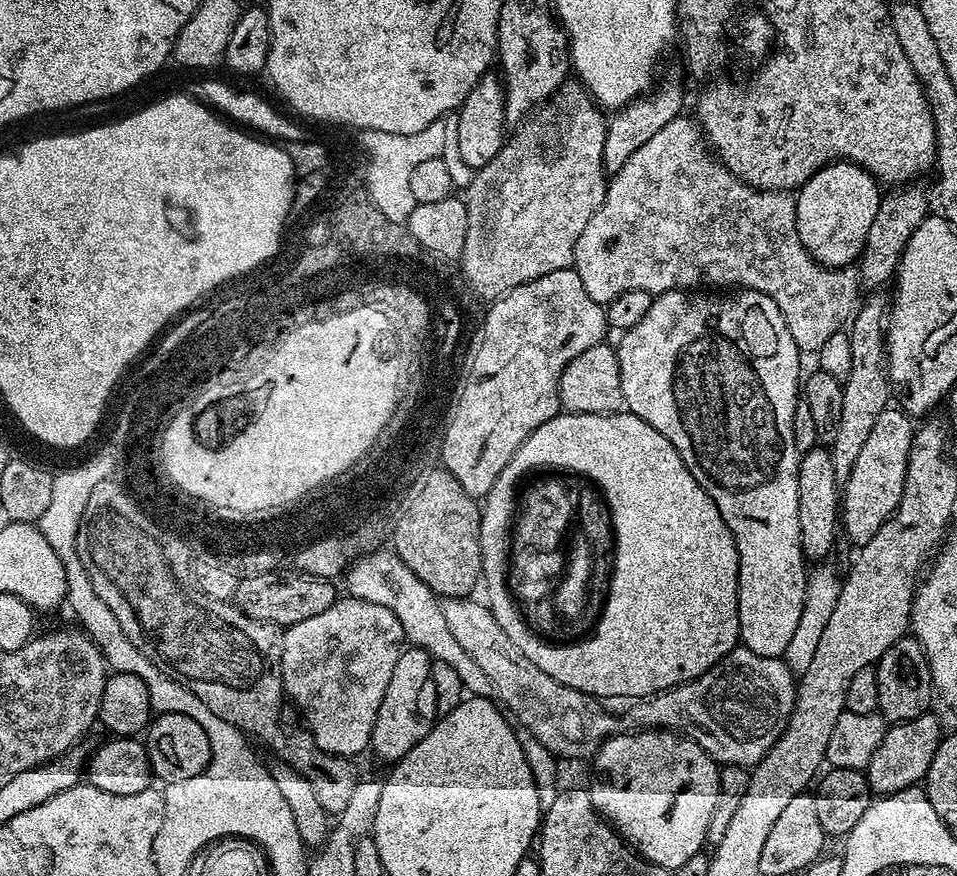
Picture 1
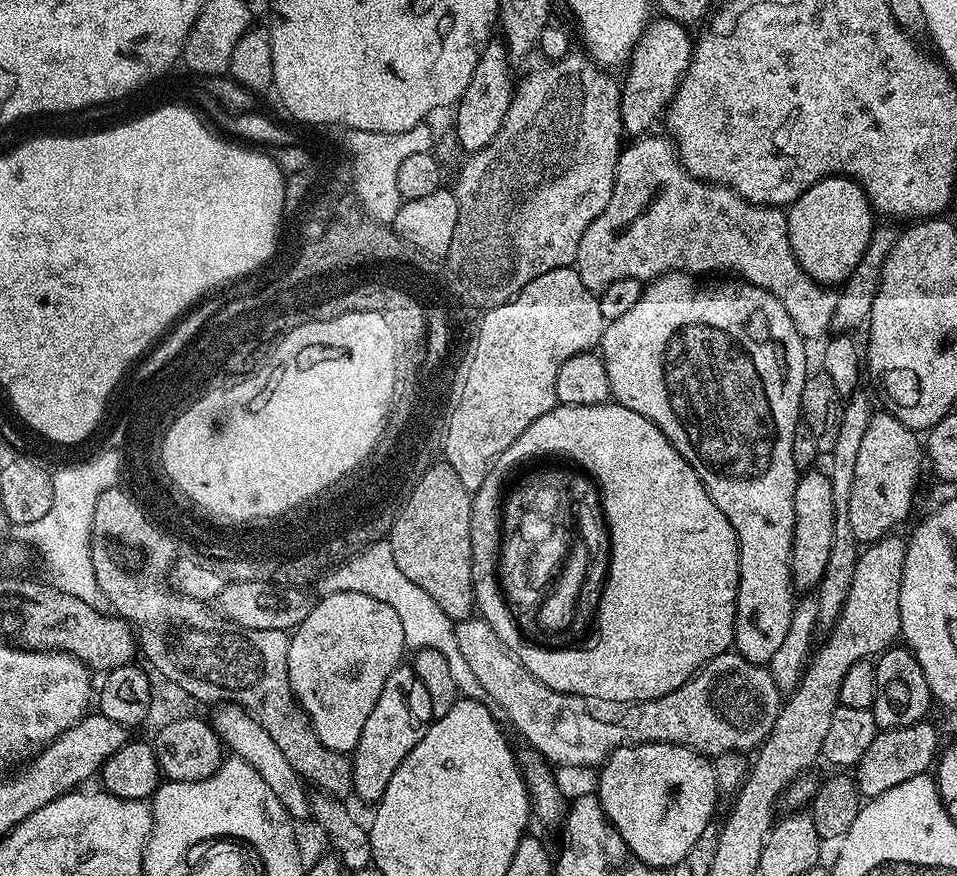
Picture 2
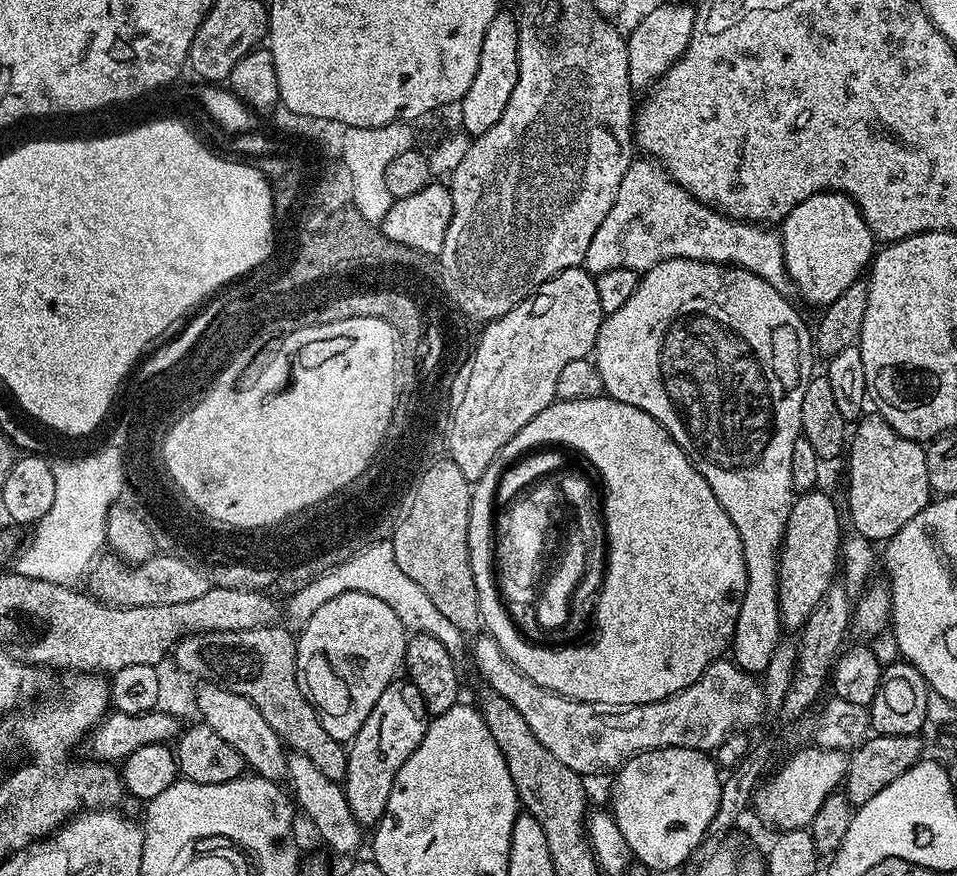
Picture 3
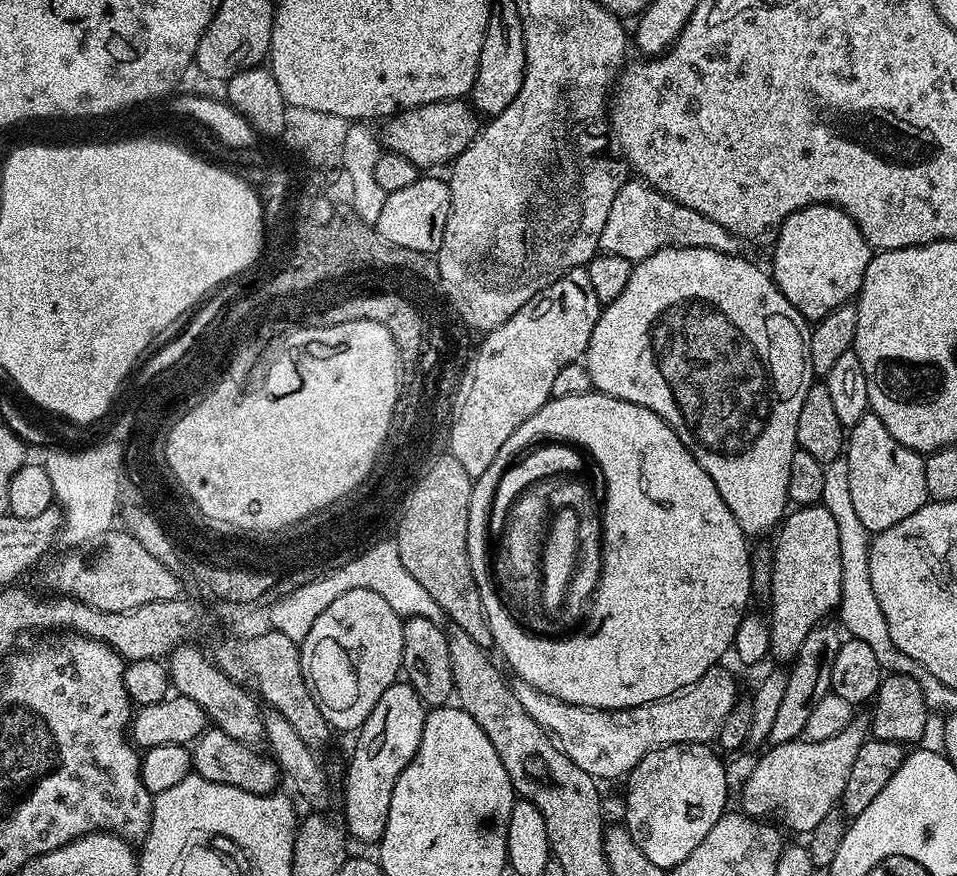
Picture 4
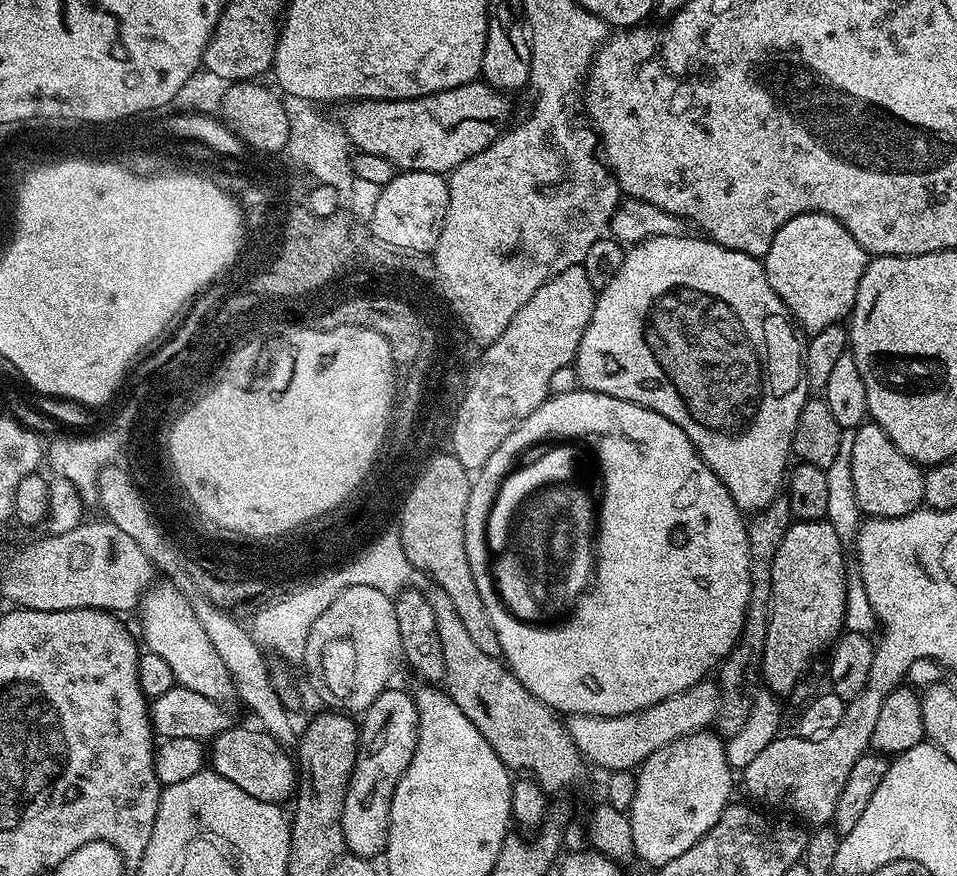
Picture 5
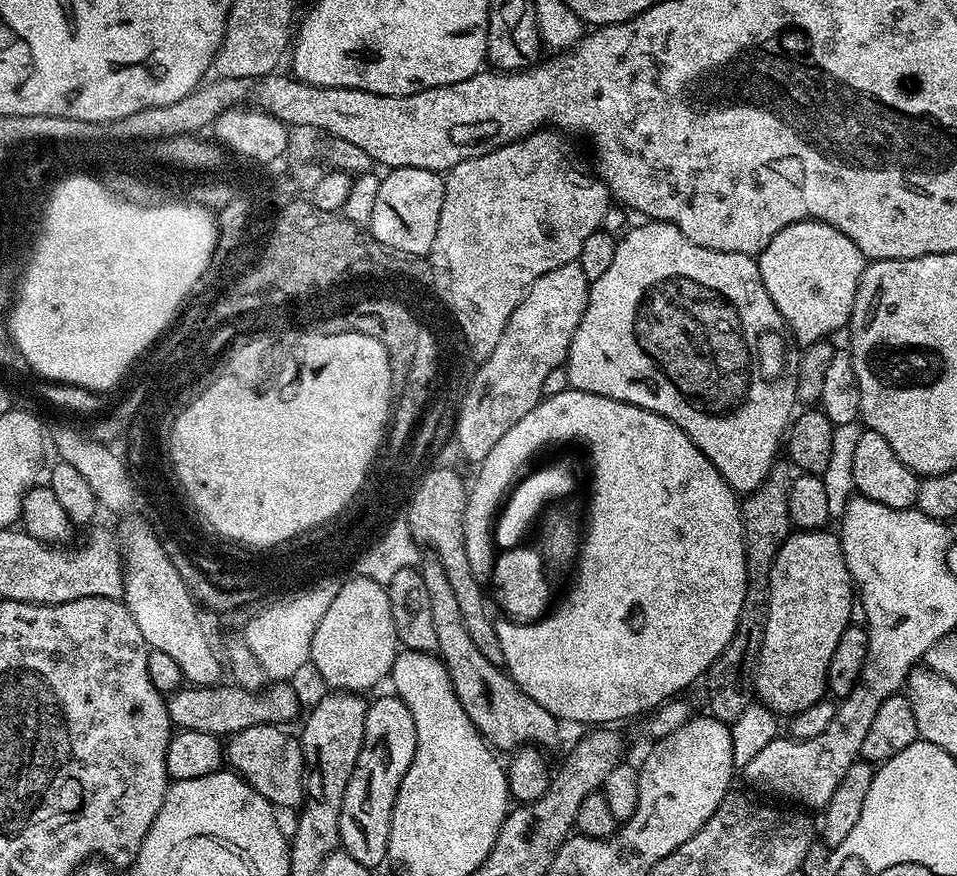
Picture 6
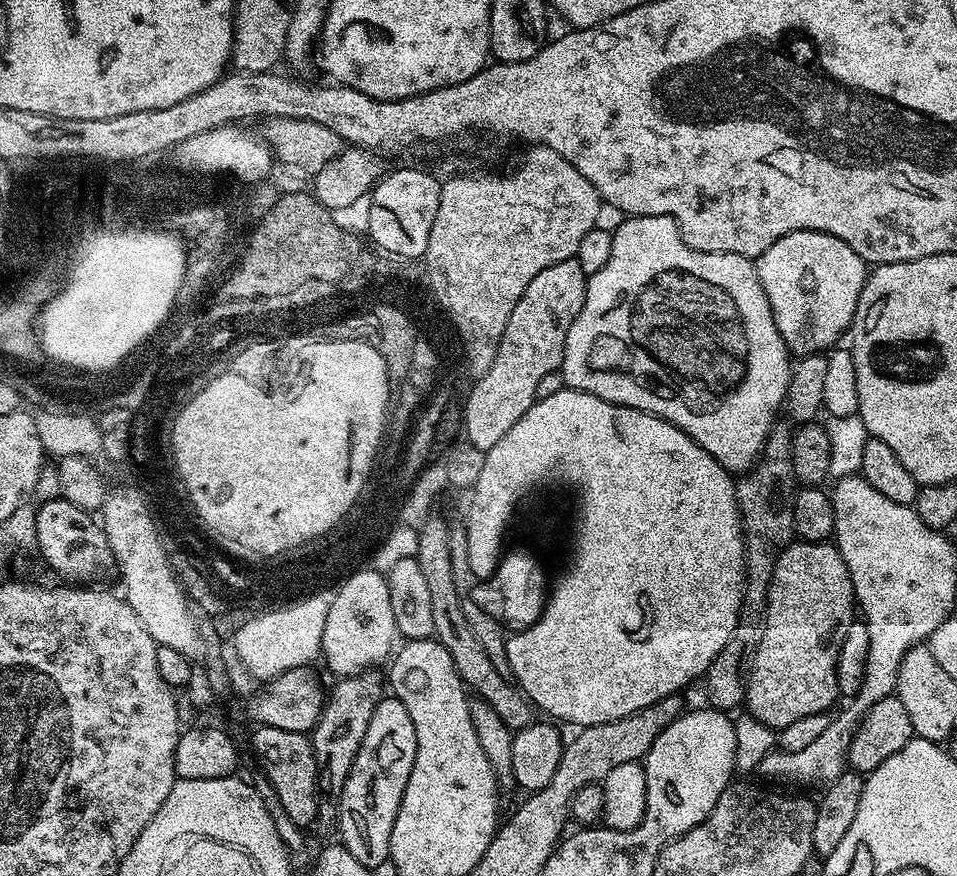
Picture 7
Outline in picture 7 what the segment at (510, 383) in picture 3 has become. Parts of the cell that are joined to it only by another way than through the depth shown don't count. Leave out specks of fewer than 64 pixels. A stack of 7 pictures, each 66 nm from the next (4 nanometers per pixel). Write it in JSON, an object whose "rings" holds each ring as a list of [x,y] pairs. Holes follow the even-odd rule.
{"rings":[[[573,258],[544,268],[534,277],[534,282],[530,282],[530,286],[526,286],[526,294],[522,294],[522,298],[518,298],[518,306],[514,306],[512,317],[518,321],[518,324],[520,320],[520,338],[514,332],[505,333],[504,339],[498,346],[498,354],[494,354],[494,362],[485,369],[482,380],[477,382],[470,395],[472,401],[466,405],[466,419],[469,431],[472,433],[472,444],[478,450],[490,451],[494,442],[499,442],[502,434],[506,434],[522,418],[522,414],[526,414],[526,410],[530,410],[530,406],[536,403],[536,391],[540,379],[545,374],[559,369],[564,357],[566,334],[570,330],[574,318],[578,318],[578,314],[582,310],[587,285],[588,277],[585,276],[582,266],[578,266],[578,262]]]}

